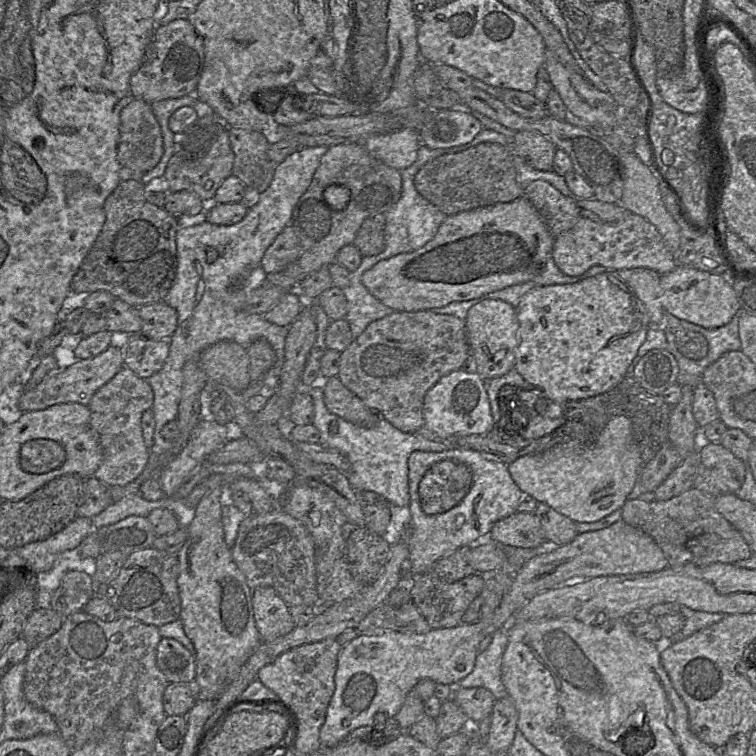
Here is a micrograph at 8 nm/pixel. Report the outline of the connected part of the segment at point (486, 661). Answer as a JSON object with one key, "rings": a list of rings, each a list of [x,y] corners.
{"rings":[[[507,629],[496,630],[487,649],[477,654],[473,670],[456,687],[484,687],[497,700],[506,697],[508,693],[501,679],[501,666],[507,643]]]}

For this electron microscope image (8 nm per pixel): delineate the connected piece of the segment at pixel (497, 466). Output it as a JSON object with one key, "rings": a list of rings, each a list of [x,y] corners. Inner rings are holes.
{"rings":[[[451,449],[441,452],[414,451],[410,454],[408,565],[412,577],[428,573],[431,566],[443,556],[461,547],[474,546],[477,542],[486,539],[497,521],[517,511],[523,492],[513,481],[507,468],[508,464],[485,456],[470,449]]]}

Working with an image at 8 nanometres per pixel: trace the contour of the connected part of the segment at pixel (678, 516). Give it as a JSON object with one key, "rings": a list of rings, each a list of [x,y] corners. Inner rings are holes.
{"rings":[[[693,487],[666,501],[627,500],[621,508],[621,519],[651,536],[663,551],[669,567],[672,568],[687,563],[697,566],[709,566],[715,563],[734,564],[750,558],[753,554],[751,549],[740,532],[716,510],[715,498]],[[691,539],[698,540],[705,548],[703,556],[695,558],[686,547]]]}

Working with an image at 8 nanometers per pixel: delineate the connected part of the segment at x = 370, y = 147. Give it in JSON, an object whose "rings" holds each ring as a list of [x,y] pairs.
{"rings":[[[404,129],[390,134],[371,136],[362,145],[375,159],[402,171],[416,161],[421,140],[415,130]]]}

